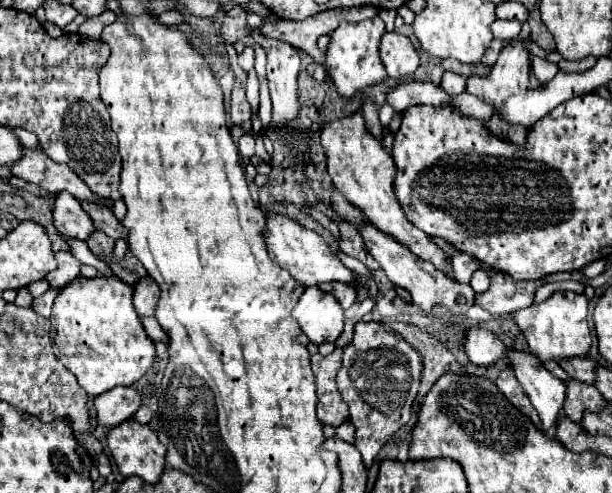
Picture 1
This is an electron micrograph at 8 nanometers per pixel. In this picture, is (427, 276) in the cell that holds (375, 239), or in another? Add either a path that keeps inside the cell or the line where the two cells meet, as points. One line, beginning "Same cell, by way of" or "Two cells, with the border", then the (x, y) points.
Same cell, by way of (385, 249), (392, 269)

